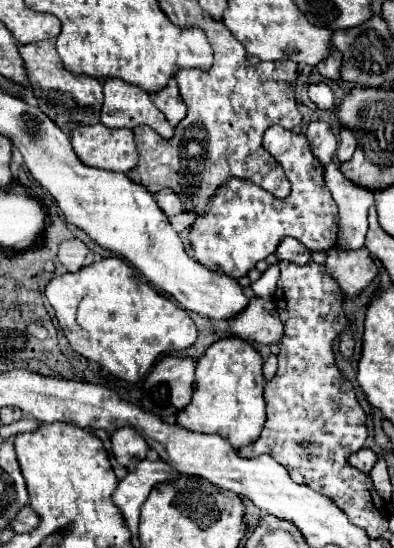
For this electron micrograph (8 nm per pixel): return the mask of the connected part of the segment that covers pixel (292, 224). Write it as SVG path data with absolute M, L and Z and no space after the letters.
M270 126L264 134L264 146L284 168L292 184L288 200L276 200L270 192L264 192L248 180L230 178L212 198L210 212L190 228L194 260L216 274L226 274L236 280L246 276L260 260L274 254L286 236L296 238L310 250L330 250L336 246L338 206L324 184L324 168L314 158L306 136Z

